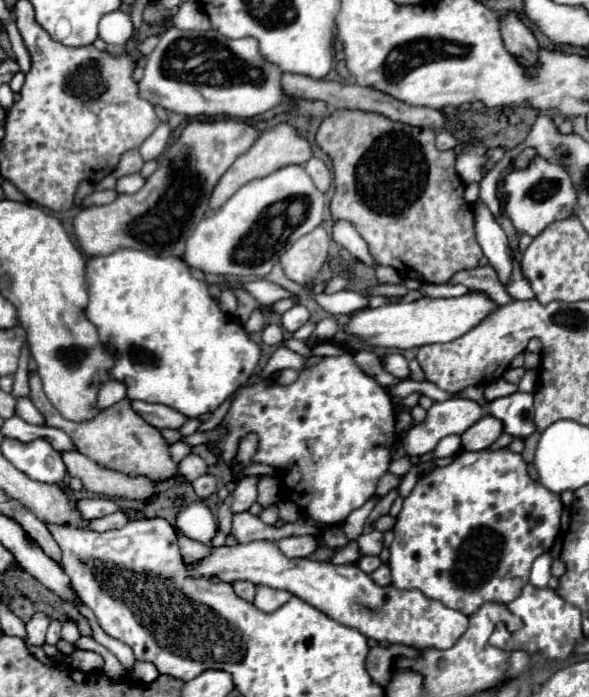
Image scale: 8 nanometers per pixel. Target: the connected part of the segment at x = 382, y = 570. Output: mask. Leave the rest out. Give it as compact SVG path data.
M382 563L382 567L378 567L372 575L370 575L378 585L390 585L392 583L392 575L390 575L390 567L386 563Z

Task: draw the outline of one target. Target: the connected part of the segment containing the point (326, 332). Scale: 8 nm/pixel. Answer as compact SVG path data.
M328 317L328 319L322 319L320 325L316 327L314 335L310 337L310 343L318 343L318 341L330 341L336 333L338 333L338 321L334 317Z

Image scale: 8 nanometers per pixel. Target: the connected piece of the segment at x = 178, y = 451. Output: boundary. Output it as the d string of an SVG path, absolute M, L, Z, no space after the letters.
M178 441L178 443L170 445L170 455L176 463L180 463L186 455L190 455L190 451L192 451L192 447L186 441Z

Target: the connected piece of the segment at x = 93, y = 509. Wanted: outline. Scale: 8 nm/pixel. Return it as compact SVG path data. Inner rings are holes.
M82 499L78 501L78 511L82 511L82 515L86 519L96 519L96 517L104 517L110 515L114 511L124 511L116 501L112 499Z

